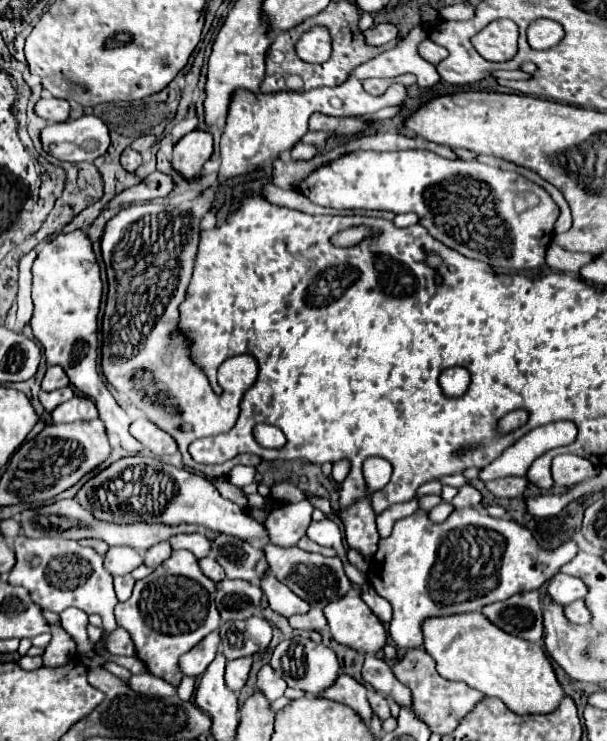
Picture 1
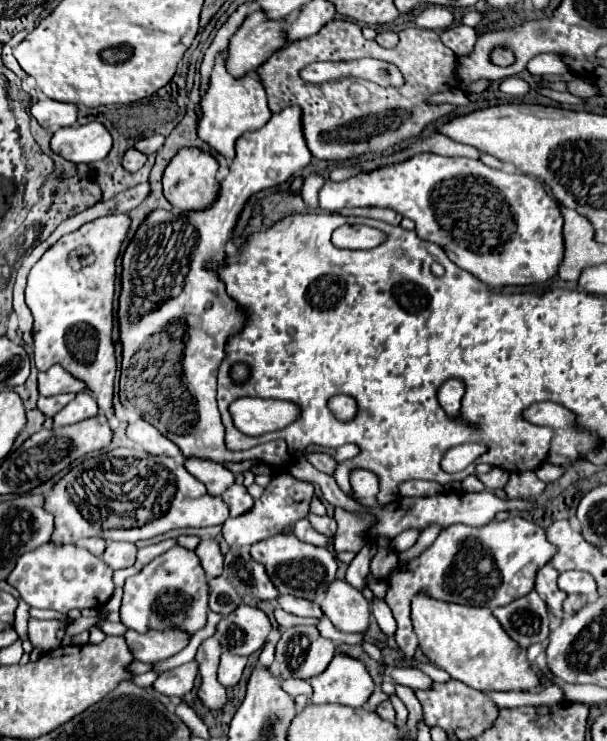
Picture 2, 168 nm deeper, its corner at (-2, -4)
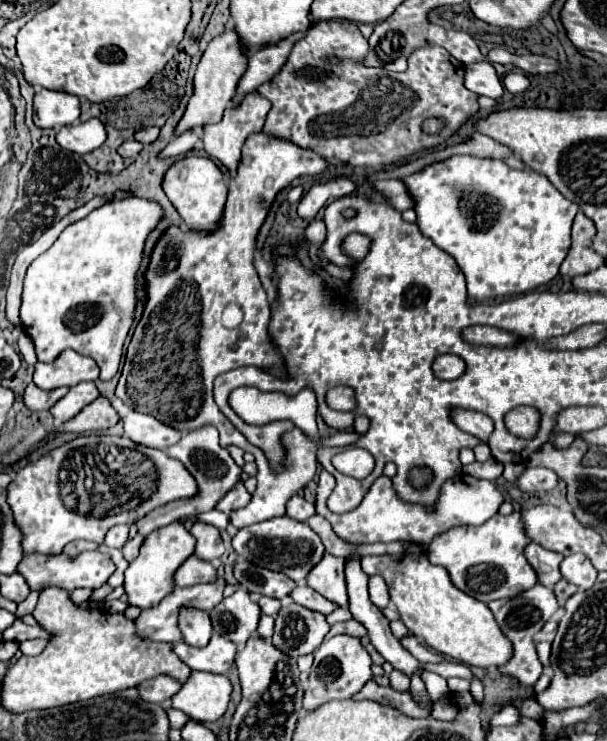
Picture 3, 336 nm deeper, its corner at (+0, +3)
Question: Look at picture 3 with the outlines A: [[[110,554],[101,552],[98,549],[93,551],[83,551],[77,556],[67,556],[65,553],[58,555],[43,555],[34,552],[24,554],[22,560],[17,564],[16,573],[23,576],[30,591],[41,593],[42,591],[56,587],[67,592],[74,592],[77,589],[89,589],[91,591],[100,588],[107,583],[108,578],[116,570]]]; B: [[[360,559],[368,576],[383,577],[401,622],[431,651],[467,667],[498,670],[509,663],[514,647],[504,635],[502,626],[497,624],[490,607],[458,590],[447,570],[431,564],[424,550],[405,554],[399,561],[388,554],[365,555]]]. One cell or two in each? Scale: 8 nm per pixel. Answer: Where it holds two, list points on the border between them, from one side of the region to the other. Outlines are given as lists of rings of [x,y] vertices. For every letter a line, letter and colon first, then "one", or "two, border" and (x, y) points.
A: one
B: one

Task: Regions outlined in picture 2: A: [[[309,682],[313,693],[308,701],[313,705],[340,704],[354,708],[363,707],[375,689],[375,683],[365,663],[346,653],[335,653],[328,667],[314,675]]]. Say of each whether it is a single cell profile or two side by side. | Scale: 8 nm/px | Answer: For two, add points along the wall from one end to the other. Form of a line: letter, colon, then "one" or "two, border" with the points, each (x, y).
A: one

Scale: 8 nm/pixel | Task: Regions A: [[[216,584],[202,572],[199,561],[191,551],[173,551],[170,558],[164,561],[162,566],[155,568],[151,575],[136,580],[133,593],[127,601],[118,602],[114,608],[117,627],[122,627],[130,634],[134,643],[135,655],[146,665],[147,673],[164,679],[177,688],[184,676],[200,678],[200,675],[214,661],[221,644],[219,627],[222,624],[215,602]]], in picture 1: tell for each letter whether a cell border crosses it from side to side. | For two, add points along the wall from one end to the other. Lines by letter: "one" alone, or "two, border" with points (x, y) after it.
A: two, border (218, 630), (209, 632), (179, 659), (180, 670), (185, 675)

